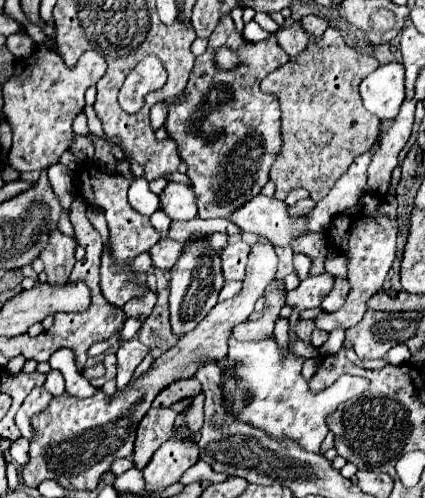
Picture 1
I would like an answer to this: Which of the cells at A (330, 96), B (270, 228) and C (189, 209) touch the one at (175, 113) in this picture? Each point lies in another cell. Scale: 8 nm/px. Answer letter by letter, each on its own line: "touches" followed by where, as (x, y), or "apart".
A: touches (279, 110)
B: touches (242, 204)
C: touches (195, 200)

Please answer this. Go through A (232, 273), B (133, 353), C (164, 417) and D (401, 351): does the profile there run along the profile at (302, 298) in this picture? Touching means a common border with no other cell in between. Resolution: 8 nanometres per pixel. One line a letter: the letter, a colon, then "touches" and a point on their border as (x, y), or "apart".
A: apart
B: apart
C: apart
D: apart

